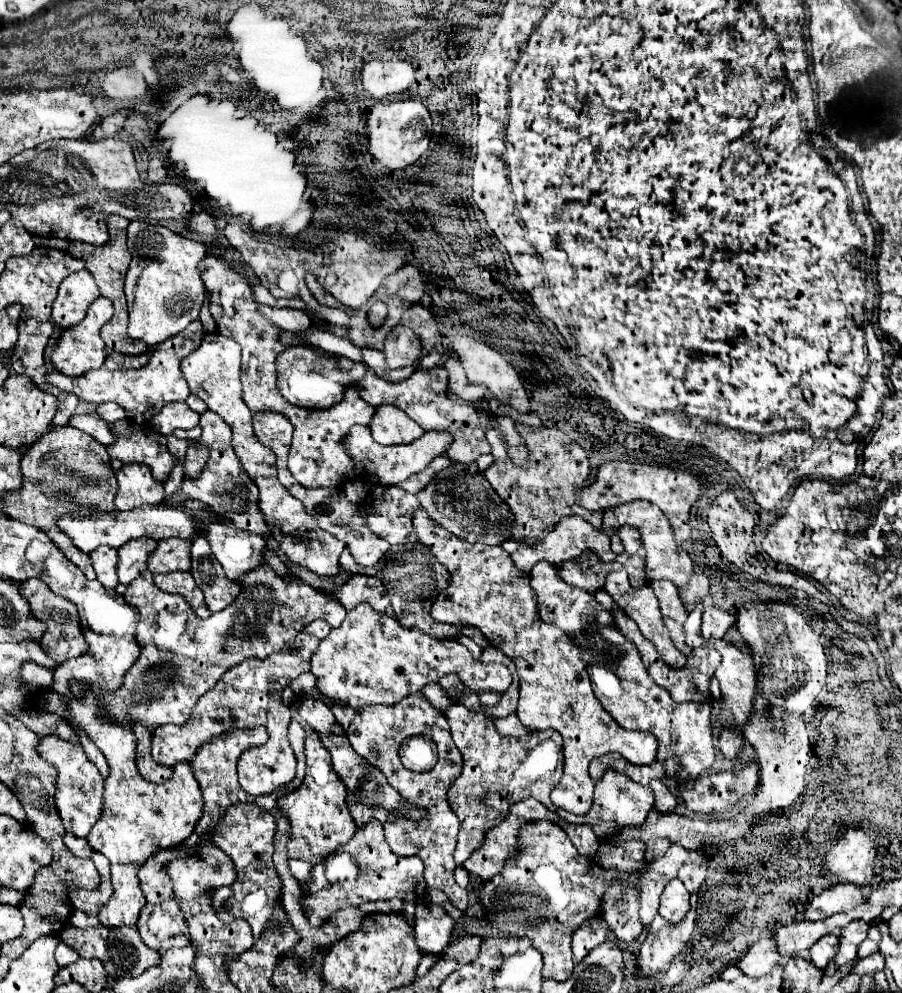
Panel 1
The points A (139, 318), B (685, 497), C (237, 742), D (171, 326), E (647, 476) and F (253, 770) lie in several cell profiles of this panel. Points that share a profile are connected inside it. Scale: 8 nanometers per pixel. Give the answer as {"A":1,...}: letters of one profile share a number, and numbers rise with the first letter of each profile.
{"A":1,"B":2,"C":3,"D":1,"E":2,"F":4}

